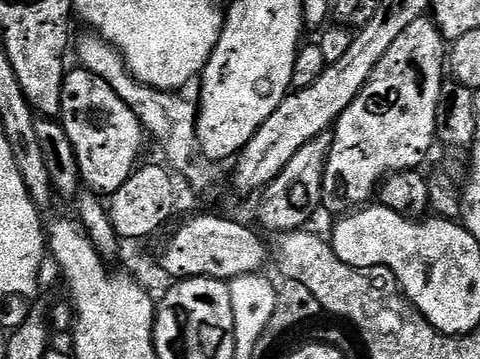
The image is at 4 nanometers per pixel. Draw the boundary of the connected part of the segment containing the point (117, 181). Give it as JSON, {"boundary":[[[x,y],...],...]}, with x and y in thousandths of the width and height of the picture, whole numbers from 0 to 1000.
{"boundary":[[[142,198],[131,217],[127,348],[142,368],[171,510],[192,535],[229,552],[281,476],[298,423],[302,370],[290,323],[244,273],[235,240],[190,201]]]}

